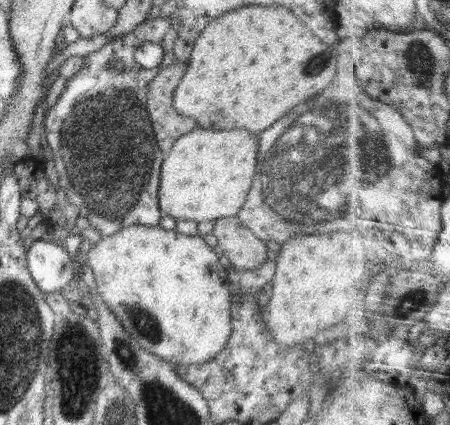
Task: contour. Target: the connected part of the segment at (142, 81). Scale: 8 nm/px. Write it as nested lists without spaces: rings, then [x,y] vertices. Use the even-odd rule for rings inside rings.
[[[162,16],[147,18],[129,34],[83,57],[83,65],[66,81],[54,106],[46,108],[43,131],[46,133],[46,144],[52,148],[54,166],[59,176],[58,185],[79,210],[79,216],[87,218],[90,226],[96,228],[102,237],[112,236],[122,227],[130,225],[159,226],[163,215],[159,207],[162,152],[156,146],[155,133],[147,111],[147,92],[149,82],[164,67],[175,61],[174,42],[180,29],[181,22],[178,19],[170,22]],[[146,42],[156,43],[164,50],[163,61],[153,69],[144,68],[134,60],[136,49]]]

